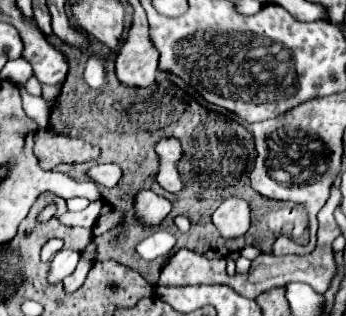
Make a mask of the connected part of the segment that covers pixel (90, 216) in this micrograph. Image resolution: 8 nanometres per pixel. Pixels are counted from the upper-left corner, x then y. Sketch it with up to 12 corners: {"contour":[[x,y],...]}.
{"contour":[[92,202],[82,212],[66,212],[60,220],[94,230],[102,204]]}

